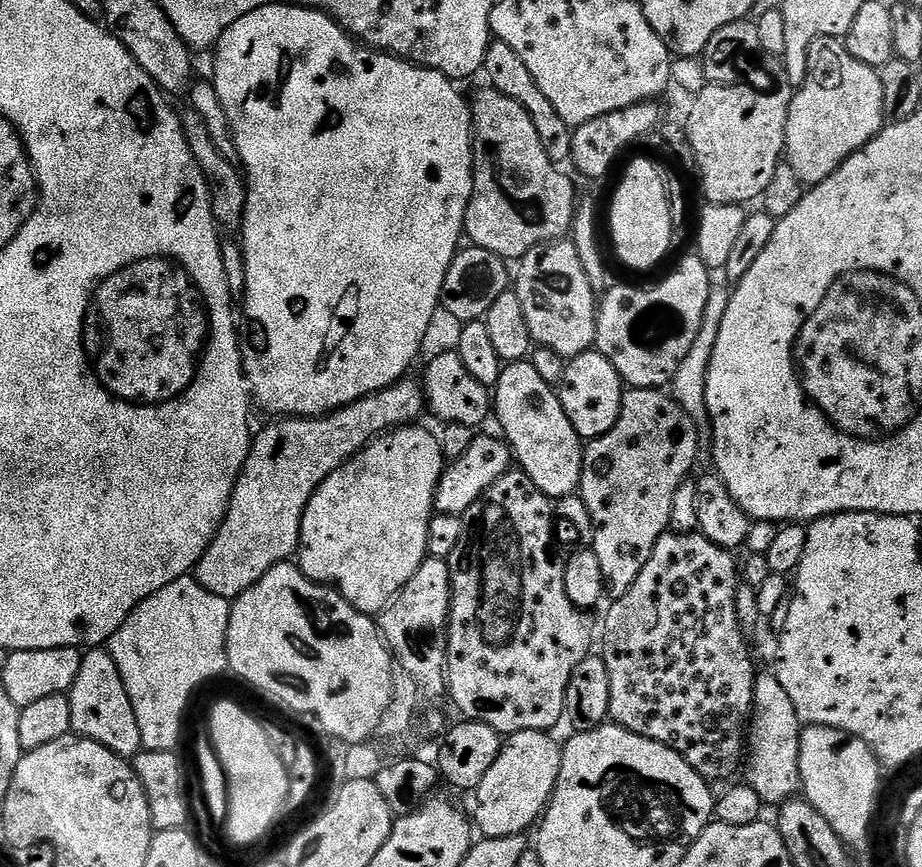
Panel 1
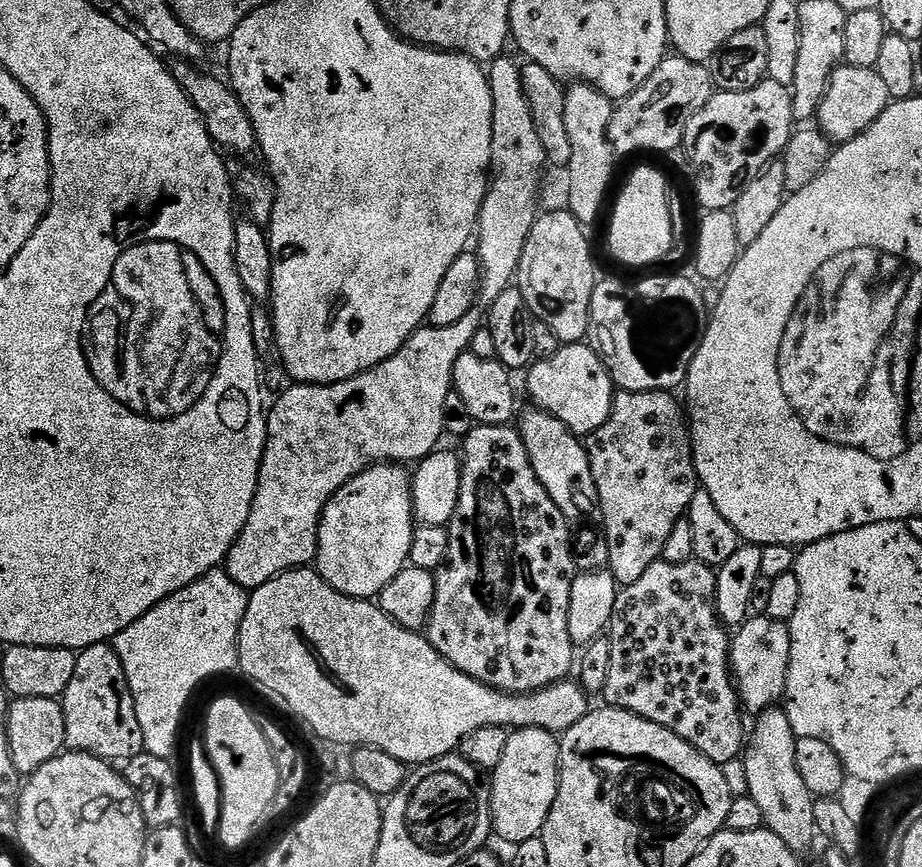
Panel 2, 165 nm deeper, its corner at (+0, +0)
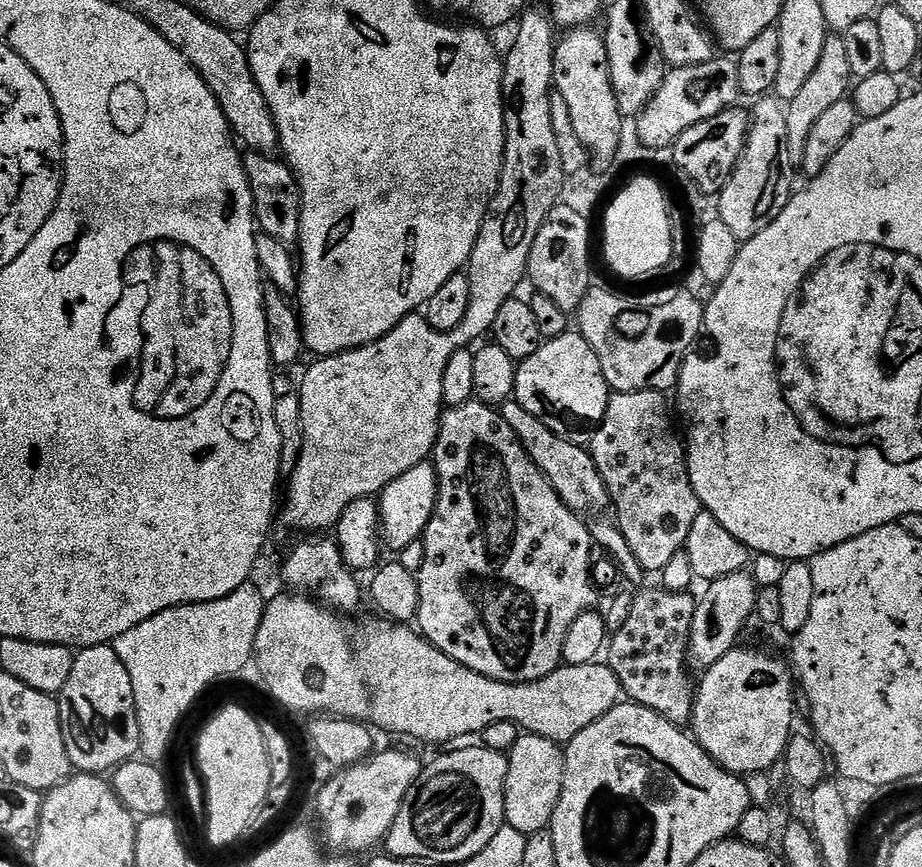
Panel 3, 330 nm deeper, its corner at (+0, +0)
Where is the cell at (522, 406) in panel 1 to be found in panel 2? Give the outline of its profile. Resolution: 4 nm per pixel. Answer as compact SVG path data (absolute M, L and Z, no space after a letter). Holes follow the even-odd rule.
M531 411L524 417L523 415L519 417L521 420L520 424L518 420L518 431L538 482L542 482L546 494L554 498L554 506L562 510L567 520L591 521L588 519L597 515L600 499L594 474L590 470L587 447L582 443L581 437L575 436L566 425L558 422L558 418L554 418L549 412Z

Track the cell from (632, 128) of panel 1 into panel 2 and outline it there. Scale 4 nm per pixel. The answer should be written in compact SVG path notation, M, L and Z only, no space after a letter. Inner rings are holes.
M675 54L665 56L658 70L654 70L654 74L646 78L644 85L634 90L634 94L630 94L625 100L619 101L612 109L608 137L617 157L632 156L635 152L672 152L675 148L677 151L684 143L690 118L694 118L694 114L698 114L698 110L702 110L702 106L710 102L713 94L712 69L708 64L690 62L684 56Z

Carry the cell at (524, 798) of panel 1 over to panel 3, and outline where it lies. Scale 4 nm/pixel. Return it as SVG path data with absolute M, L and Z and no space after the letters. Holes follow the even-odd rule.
M521 734L507 757L504 819L508 826L530 837L536 832L545 831L552 823L552 815L564 785L564 748L541 736Z

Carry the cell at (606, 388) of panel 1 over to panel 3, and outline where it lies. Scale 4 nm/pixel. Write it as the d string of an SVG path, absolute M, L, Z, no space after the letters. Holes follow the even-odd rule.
M576 330L566 331L552 340L545 340L537 352L530 354L530 358L519 361L516 369L514 399L523 408L530 410L534 418L546 422L546 426L550 426L550 430L554 430L554 434L559 436L571 437L576 434L572 432L580 432L583 428L592 430L599 426L606 414L609 395L610 389L602 374L598 354L594 354L590 342L586 342L586 338Z

